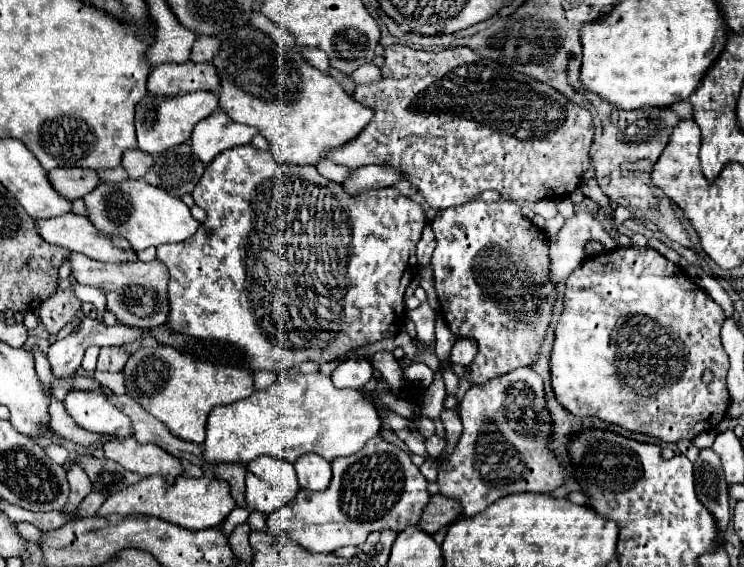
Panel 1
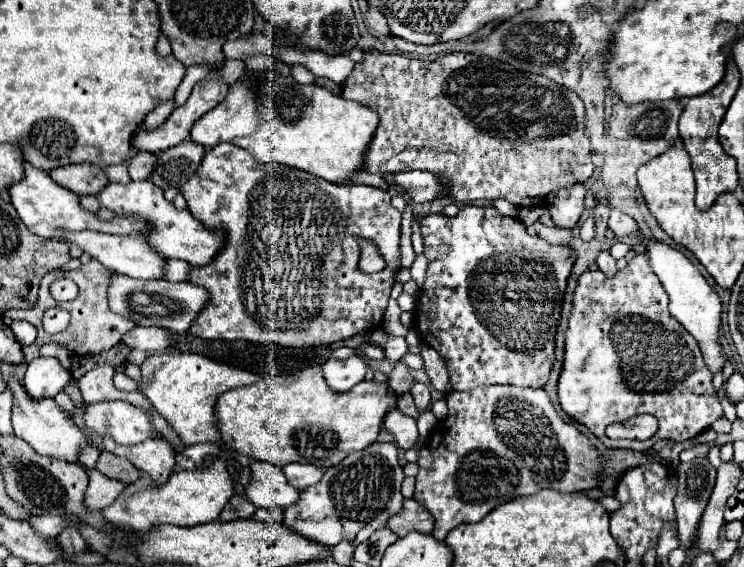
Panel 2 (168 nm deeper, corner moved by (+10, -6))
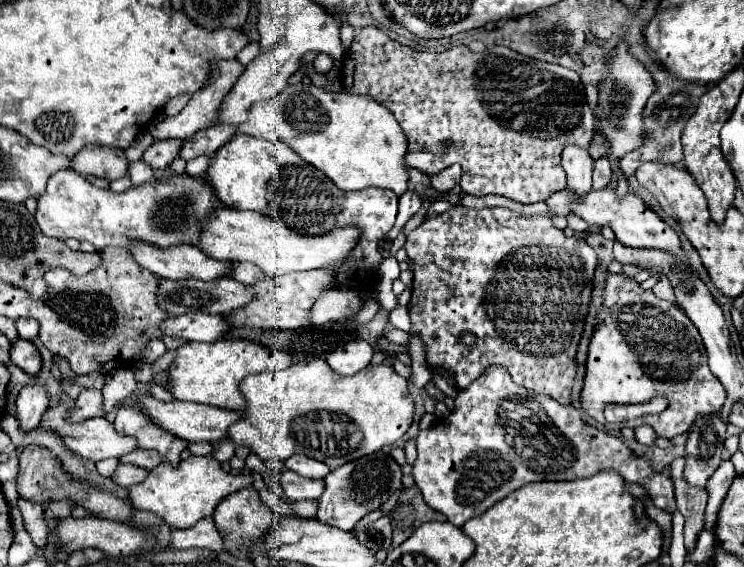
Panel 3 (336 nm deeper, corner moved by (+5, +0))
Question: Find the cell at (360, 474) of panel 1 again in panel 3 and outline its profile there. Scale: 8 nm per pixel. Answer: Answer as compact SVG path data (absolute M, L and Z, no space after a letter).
M377 451L361 459L349 461L337 469L331 469L325 477L325 493L317 501L315 519L337 529L351 531L359 519L363 519L371 511L377 511L389 497L393 497L403 487L401 477L401 465L385 451Z

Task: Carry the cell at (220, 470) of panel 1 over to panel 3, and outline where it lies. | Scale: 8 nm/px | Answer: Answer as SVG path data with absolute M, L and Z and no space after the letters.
M251 485L225 497L213 513L217 529L235 533L235 537L247 537L247 541L259 537L259 533L267 533L267 525L271 525L273 519L273 511L261 501Z

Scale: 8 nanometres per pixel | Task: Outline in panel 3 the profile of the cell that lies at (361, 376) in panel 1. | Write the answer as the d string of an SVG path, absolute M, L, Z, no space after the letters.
M351 341L329 353L329 367L341 377L353 377L371 363L373 347L367 341Z

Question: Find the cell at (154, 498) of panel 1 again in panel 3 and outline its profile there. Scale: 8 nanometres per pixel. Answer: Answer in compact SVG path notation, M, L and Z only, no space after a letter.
M191 455L179 463L177 469L167 465L165 461L149 471L143 483L137 483L129 489L127 501L137 511L149 511L159 515L171 529L189 529L197 521L211 517L215 507L231 493L251 485L251 475L231 475L225 473L217 459Z

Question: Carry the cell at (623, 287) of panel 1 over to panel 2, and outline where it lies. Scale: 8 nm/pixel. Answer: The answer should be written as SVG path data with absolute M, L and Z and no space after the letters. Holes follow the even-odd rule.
M636 255L624 271L606 277L600 269L588 269L580 279L574 293L574 305L566 331L564 367L558 381L558 399L562 409L588 427L606 447L624 447L634 451L648 451L660 439L686 441L704 431L710 423L720 419L722 405L712 387L712 375L702 359L702 351L692 335L670 315L668 295L660 279L650 269L646 255ZM636 415L656 415L658 431L646 441L608 439L604 429L612 423L628 421Z

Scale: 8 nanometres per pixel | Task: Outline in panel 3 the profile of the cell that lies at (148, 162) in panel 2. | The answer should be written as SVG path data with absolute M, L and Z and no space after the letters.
M155 141L145 153L143 161L153 169L167 169L167 165L179 155L181 141Z

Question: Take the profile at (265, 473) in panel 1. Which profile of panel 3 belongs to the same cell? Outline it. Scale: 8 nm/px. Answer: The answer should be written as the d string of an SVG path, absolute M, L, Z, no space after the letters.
M284 467L278 471L271 470L271 472L279 479L289 501L319 499L323 493L323 481L311 481L311 479L299 477L297 473L291 473Z

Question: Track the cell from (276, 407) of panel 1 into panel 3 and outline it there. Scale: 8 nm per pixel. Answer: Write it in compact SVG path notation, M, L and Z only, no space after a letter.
M311 359L295 363L285 371L249 375L239 383L239 391L243 393L247 405L243 417L229 427L229 437L235 445L249 445L261 461L285 461L287 457L299 453L323 461L331 469L393 445L409 429L415 411L407 379L403 379L391 365L369 365L363 373L357 373L357 377L345 379L331 373L327 361Z

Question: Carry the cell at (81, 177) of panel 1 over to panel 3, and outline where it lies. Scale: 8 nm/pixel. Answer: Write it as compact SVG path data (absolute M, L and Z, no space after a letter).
M87 145L71 159L71 169L89 177L101 177L107 181L115 181L127 175L127 159L123 157L123 151L119 149L107 149L99 145Z

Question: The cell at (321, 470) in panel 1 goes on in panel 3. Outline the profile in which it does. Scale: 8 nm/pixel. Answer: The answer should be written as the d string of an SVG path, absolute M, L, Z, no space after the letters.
M303 455L289 457L289 459L285 461L285 467L291 469L291 471L295 471L295 473L301 475L301 477L307 477L307 479L323 479L323 477L329 473L329 467L327 467L327 465L323 465L321 461L303 457Z

